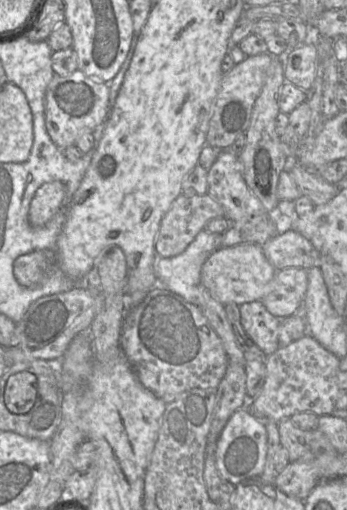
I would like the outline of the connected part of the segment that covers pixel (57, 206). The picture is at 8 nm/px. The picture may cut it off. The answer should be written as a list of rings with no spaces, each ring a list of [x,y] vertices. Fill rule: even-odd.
[[[61,181],[42,184],[30,203],[29,222],[33,227],[41,227],[64,209],[69,200],[67,189]]]

